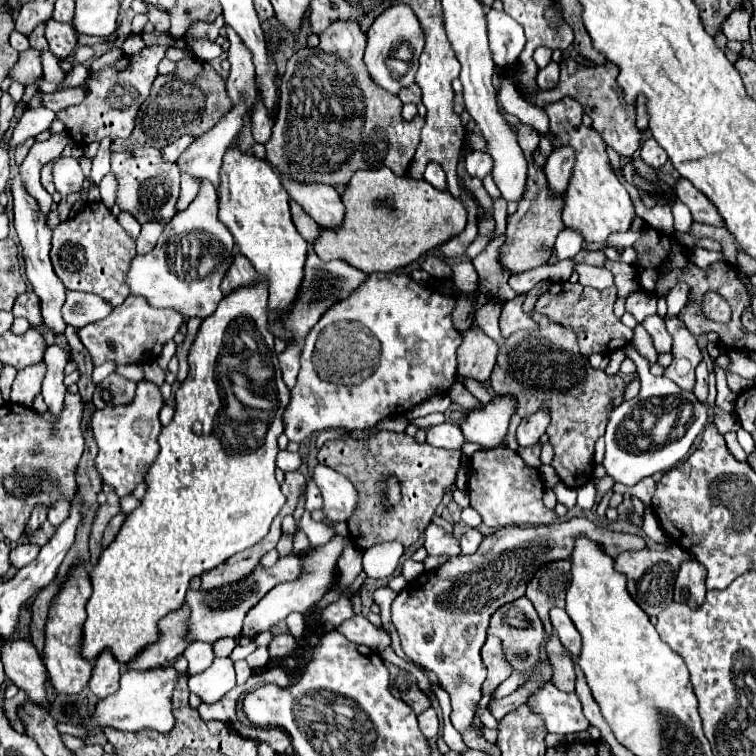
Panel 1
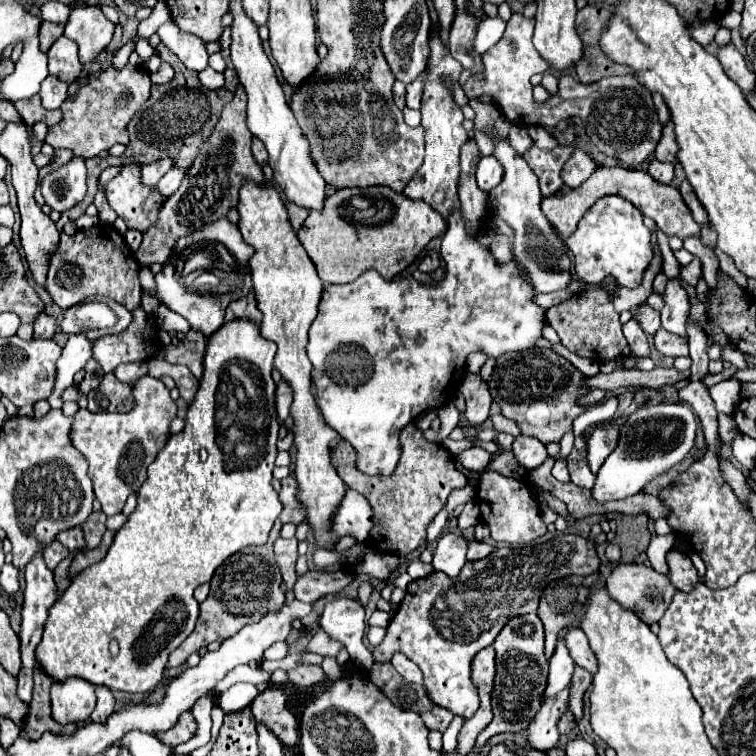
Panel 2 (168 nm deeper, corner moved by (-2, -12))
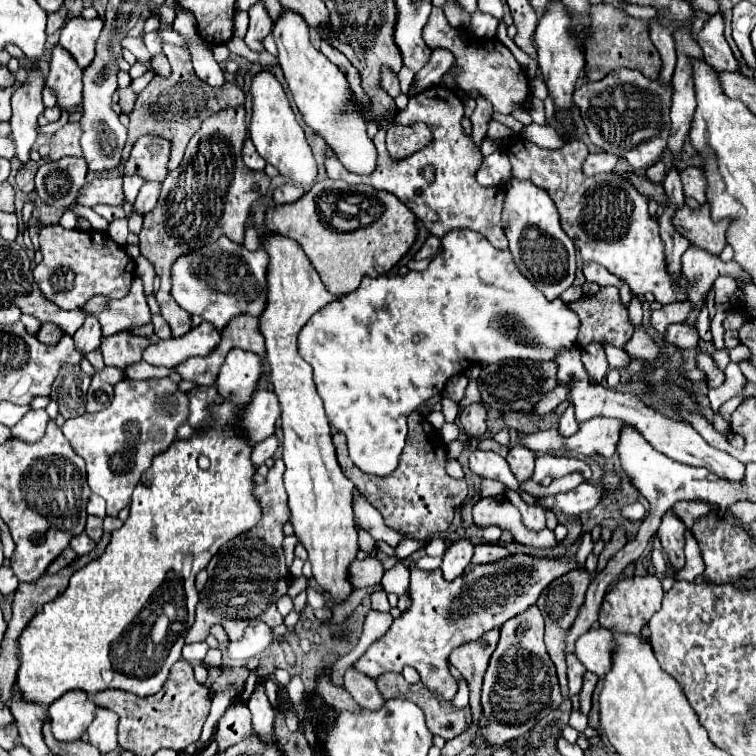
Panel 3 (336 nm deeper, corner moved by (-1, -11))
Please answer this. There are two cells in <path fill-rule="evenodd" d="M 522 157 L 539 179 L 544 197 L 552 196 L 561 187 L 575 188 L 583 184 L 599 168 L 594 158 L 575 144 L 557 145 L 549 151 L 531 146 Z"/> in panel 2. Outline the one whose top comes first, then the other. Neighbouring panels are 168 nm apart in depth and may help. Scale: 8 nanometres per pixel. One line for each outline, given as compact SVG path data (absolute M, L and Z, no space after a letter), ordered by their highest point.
M571 144L568 146L557 145L556 148L549 151L531 146L524 152L522 157L539 179L542 196L552 196L561 187L564 187L561 170L565 162L574 154L575 150L576 145Z
M576 148L574 154L565 162L561 170L564 187L575 188L588 180L599 168L593 159L583 150Z

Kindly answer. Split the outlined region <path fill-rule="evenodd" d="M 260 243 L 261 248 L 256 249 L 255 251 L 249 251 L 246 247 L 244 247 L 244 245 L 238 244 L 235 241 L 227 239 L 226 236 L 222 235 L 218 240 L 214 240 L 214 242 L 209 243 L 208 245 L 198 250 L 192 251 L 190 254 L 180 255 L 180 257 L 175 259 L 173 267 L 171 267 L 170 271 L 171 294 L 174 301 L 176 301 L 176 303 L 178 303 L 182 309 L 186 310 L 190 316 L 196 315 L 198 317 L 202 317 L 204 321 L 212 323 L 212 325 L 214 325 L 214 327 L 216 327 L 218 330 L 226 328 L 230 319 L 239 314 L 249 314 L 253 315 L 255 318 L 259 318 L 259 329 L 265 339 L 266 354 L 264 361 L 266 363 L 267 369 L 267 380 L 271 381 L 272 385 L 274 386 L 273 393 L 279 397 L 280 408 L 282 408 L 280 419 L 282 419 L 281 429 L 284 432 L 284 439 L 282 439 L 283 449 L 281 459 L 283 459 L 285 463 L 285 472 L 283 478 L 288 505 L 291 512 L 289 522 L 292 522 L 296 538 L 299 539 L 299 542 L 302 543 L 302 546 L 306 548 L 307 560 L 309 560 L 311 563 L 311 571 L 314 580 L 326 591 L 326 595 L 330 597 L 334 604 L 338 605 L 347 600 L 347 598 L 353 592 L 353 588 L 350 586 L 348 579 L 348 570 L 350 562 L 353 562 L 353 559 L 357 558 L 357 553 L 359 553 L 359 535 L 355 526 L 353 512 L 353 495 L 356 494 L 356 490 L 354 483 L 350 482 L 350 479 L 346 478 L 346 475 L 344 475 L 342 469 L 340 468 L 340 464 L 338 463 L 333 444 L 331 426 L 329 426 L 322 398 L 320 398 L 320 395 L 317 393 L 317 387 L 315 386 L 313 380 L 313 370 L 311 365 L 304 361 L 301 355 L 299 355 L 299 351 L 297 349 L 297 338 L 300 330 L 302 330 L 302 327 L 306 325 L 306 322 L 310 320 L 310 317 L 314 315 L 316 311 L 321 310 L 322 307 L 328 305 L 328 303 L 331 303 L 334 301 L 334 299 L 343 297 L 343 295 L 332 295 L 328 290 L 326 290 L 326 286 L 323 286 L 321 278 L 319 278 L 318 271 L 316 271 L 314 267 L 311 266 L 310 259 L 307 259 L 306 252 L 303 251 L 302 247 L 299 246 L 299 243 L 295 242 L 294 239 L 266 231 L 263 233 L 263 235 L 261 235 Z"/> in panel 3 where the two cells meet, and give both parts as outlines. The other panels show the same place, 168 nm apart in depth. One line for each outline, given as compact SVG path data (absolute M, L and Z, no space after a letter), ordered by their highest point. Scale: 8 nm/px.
M266 231L261 235L260 243L261 248L265 249L268 254L269 263L266 267L266 306L259 315L259 329L265 339L264 361L267 380L271 381L274 386L273 393L279 397L280 408L282 408L280 419L282 419L281 429L284 432L284 439L282 439L281 459L285 463L283 478L291 512L289 522L292 522L296 538L306 548L307 560L311 563L314 580L326 591L326 595L334 604L338 605L347 600L353 592L348 579L348 570L350 562L353 562L359 553L359 535L353 512L353 495L356 494L356 490L354 483L346 478L338 463L331 426L329 426L322 398L317 393L313 370L311 365L299 355L297 338L302 327L316 311L343 295L332 295L326 290L326 286L323 286L321 278L319 278L318 271L311 266L306 252L294 239Z
M222 235L218 240L175 259L170 271L171 294L190 316L202 317L218 330L239 314L259 318L266 306L266 267L268 254L263 248L249 251L244 245Z

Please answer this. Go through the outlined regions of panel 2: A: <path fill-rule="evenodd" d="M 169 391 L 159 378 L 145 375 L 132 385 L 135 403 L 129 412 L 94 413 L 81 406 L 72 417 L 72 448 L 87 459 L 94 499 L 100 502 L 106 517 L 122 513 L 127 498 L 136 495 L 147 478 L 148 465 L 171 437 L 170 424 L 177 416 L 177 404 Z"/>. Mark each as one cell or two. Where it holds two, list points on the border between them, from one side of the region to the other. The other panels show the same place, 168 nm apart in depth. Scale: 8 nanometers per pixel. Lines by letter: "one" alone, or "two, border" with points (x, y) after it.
A: one

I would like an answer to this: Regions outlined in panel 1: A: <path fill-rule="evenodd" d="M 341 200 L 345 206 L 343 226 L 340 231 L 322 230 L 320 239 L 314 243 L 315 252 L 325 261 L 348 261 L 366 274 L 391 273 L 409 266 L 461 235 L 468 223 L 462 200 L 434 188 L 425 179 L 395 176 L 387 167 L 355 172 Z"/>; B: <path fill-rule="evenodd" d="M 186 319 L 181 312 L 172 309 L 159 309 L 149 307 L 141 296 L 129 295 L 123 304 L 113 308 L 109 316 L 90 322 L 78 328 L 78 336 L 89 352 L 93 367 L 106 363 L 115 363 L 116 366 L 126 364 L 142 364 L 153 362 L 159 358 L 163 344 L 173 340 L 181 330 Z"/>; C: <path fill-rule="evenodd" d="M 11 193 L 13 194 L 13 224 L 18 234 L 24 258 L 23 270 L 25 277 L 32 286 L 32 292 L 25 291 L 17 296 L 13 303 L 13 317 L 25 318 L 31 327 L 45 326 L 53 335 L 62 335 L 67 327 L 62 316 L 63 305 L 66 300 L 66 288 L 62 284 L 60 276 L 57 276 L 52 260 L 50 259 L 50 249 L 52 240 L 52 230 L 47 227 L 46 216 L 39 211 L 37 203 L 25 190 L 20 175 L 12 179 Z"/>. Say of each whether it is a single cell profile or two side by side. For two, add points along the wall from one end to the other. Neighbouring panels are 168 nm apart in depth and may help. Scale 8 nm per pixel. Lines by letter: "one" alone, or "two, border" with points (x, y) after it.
A: one
B: one
C: two, border (32, 292), (39, 300), (42, 324)

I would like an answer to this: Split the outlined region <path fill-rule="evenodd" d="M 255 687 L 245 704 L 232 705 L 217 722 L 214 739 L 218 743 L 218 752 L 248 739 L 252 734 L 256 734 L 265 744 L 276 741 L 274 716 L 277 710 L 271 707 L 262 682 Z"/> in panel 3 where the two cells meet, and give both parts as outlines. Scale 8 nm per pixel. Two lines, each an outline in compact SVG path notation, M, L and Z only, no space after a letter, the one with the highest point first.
M262 682L255 687L245 705L251 714L253 734L256 734L263 743L270 744L276 741L277 733L274 729L274 716L277 710L271 707Z
M237 703L224 712L223 718L216 724L214 739L218 743L218 752L248 739L253 734L251 714L244 703Z

